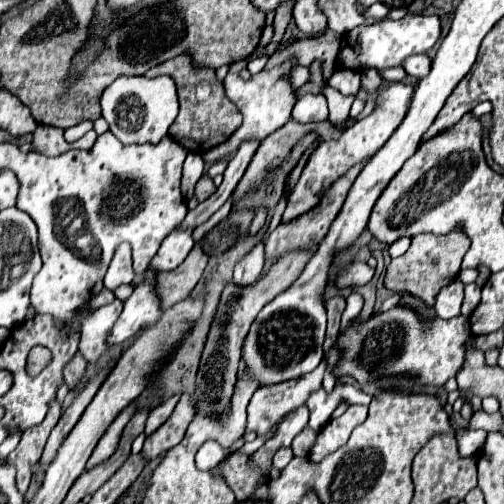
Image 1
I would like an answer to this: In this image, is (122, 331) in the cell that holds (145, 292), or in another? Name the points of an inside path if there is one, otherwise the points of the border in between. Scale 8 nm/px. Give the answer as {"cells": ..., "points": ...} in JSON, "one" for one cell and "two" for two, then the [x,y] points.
{"cells":"one","points":[[133,317]]}

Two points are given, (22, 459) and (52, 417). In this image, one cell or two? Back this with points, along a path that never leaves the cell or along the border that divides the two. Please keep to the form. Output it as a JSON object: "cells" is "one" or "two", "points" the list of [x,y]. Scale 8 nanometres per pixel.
{"cells":"one","points":[[34,436]]}

